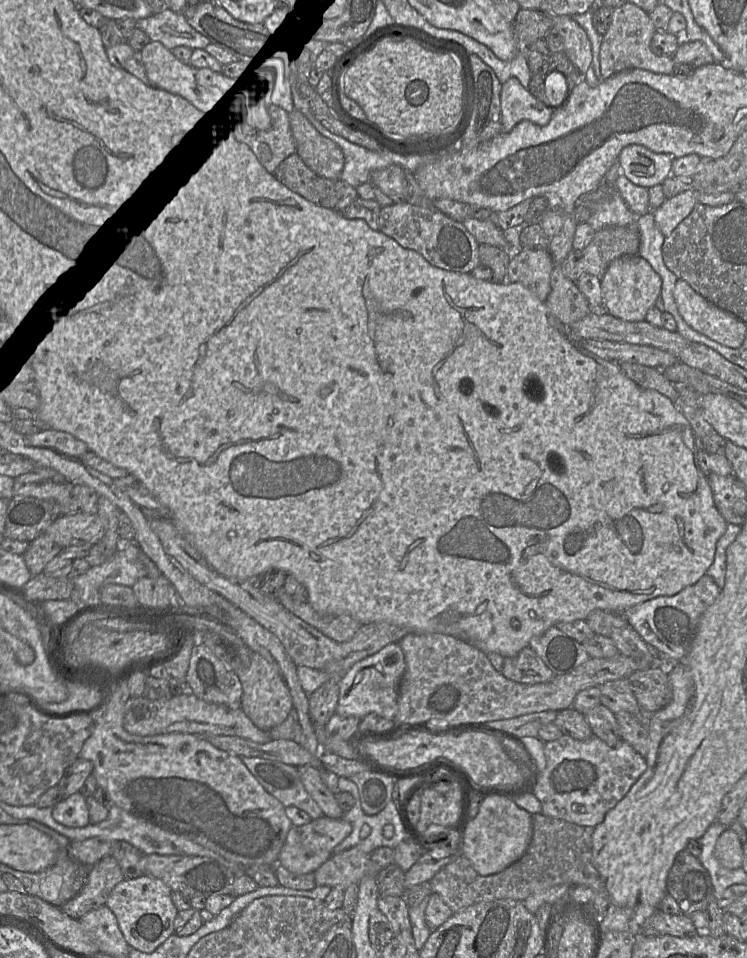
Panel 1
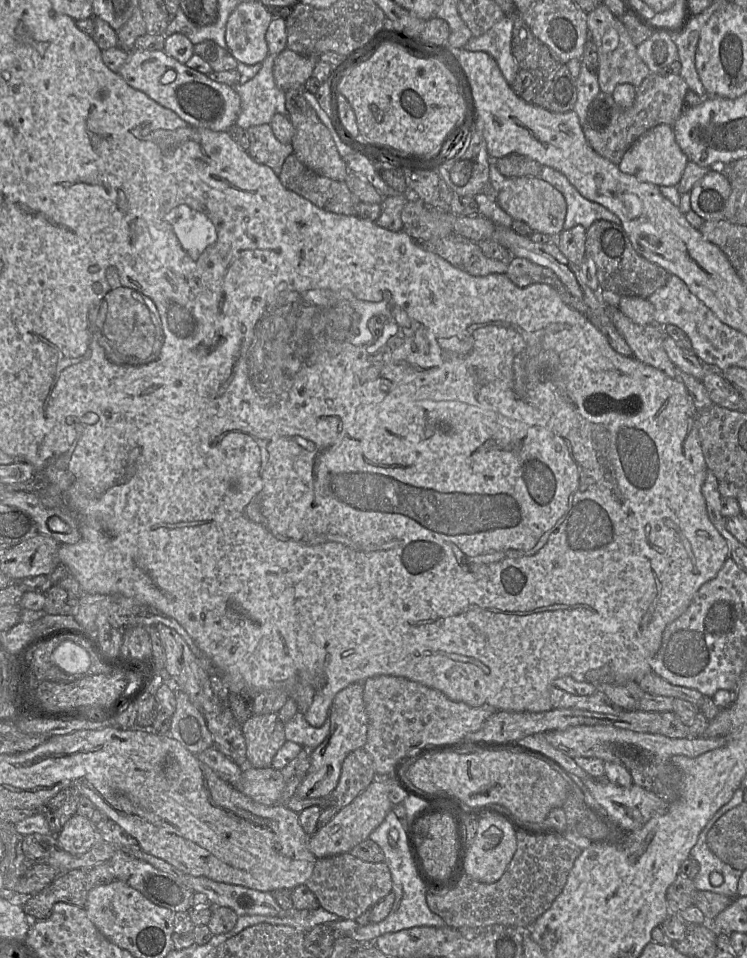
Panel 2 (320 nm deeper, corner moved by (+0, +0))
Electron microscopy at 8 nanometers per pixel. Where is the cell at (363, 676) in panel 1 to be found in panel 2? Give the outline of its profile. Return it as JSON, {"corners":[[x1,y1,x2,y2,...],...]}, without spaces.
{"corners":[[356,682,348,685,335,695,329,709,329,733,319,746,311,750,308,772,295,791,297,797,328,797,338,784,345,757,350,752,363,748,366,744,368,717,363,701,363,689,364,682]]}

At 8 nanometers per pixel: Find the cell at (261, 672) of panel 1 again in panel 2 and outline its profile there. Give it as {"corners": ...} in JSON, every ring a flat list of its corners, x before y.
{"corners":[[278,713,251,715,243,724,247,763,252,768,270,767,272,759,285,743,284,723]]}

